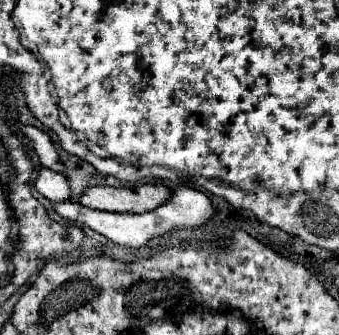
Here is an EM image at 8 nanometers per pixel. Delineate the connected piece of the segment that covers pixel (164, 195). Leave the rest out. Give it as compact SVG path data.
M146 183L134 189L94 185L86 187L80 195L80 203L90 209L116 211L116 213L144 213L162 205L170 197L170 189L164 185Z

